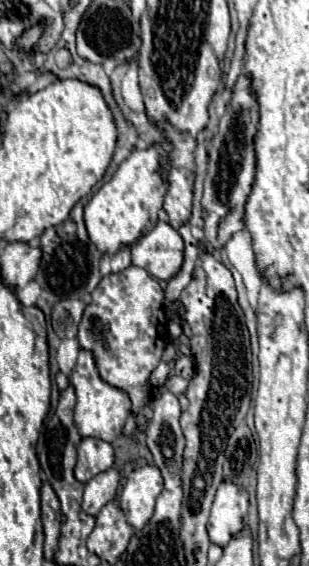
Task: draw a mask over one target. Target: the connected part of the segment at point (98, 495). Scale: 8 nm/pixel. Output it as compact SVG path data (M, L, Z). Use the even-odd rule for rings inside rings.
M111 466L109 470L97 474L85 484L85 494L83 494L83 510L87 514L97 514L109 500L115 498L117 486L119 486L119 470Z

